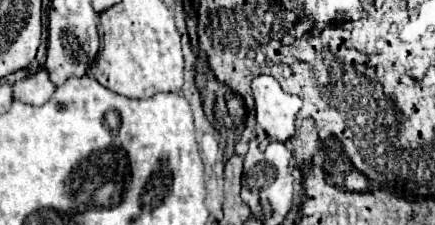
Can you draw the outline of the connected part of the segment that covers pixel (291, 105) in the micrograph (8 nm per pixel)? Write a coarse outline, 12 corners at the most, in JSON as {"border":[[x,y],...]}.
{"border":[[275,78],[251,82],[257,124],[269,142],[295,134],[301,98]]}

